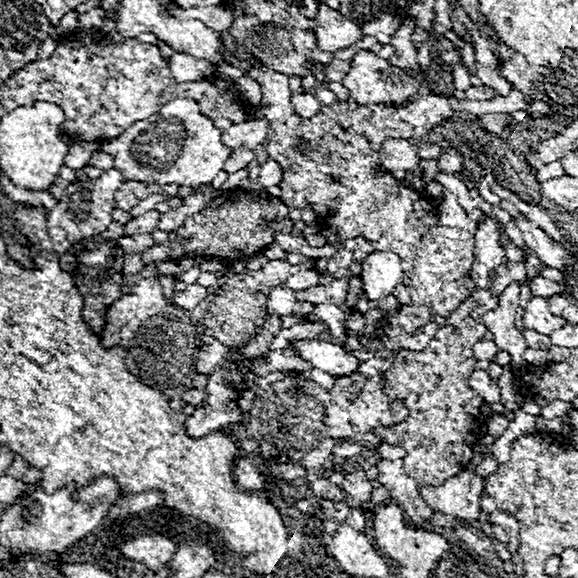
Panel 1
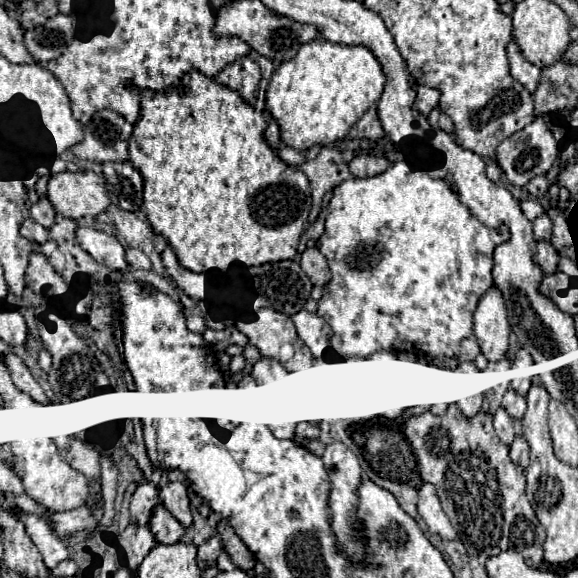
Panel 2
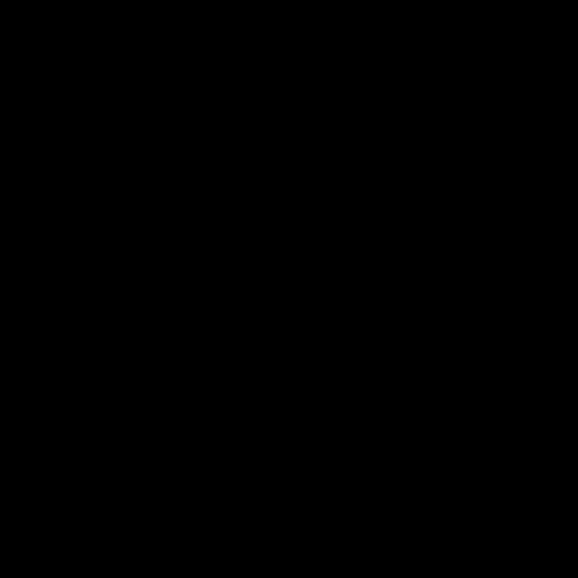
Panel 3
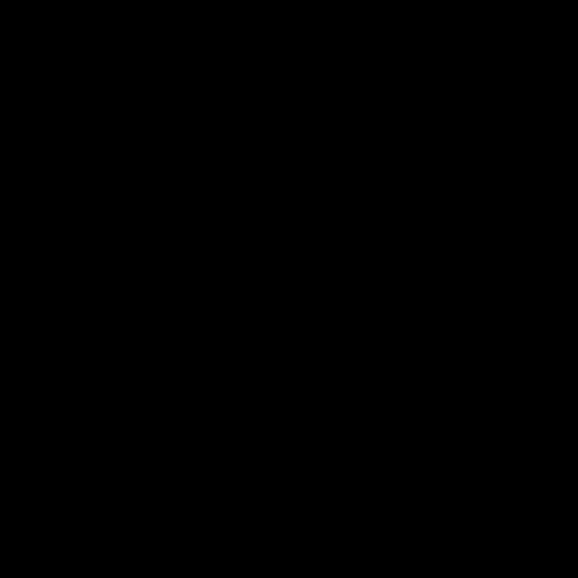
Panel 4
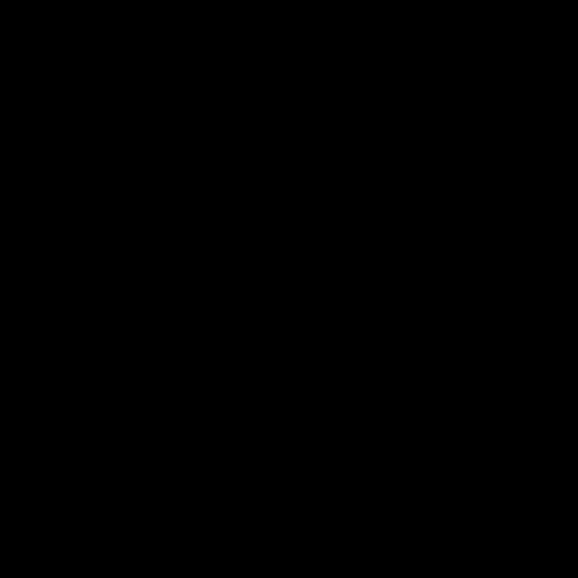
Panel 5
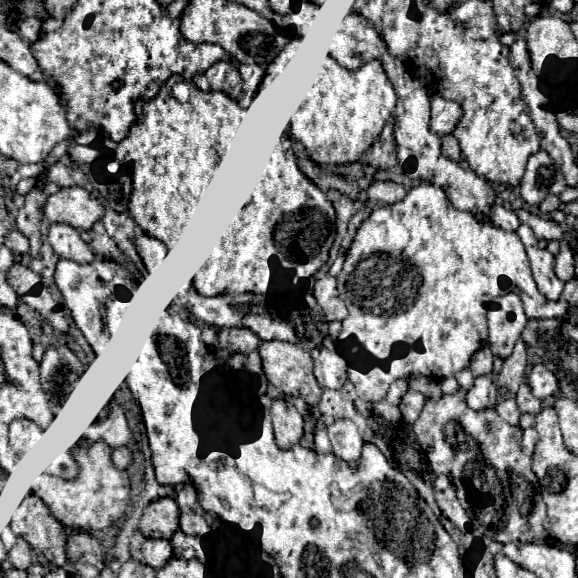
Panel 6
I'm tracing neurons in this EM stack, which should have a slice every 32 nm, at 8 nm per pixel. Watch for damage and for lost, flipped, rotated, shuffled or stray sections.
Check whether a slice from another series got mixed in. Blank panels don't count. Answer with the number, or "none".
1

